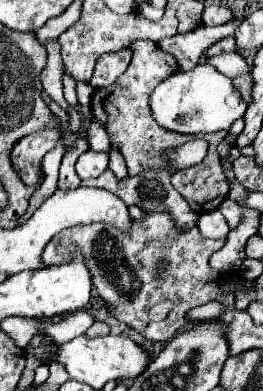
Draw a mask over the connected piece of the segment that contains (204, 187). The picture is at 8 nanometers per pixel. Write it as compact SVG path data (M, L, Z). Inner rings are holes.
M206 133L206 135L196 135L208 141L208 155L202 163L176 171L172 175L172 185L174 189L188 201L190 209L196 213L210 213L214 211L228 195L228 183L220 167L220 159L216 153L218 143L222 141L222 133Z

